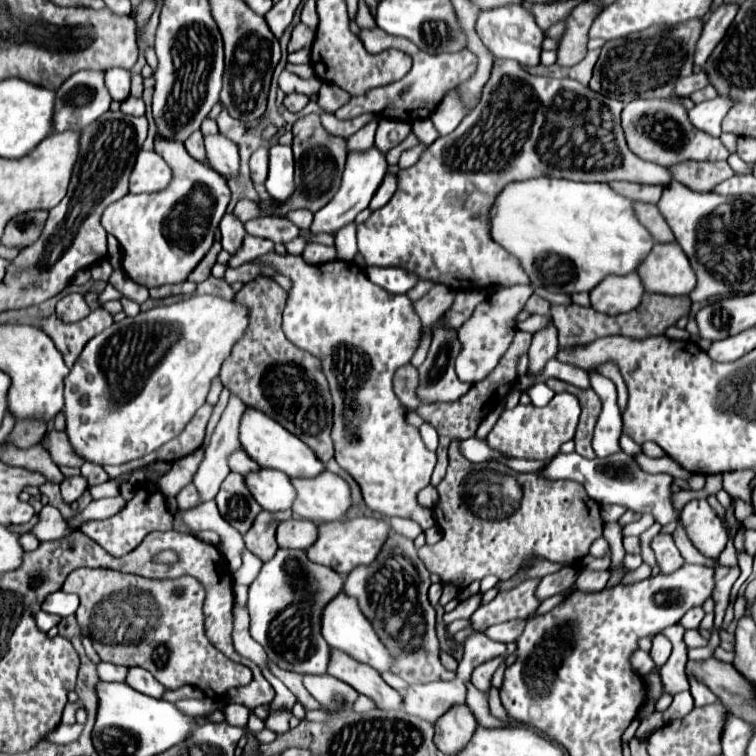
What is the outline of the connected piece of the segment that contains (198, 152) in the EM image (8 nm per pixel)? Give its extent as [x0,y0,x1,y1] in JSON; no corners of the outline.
[184,131,206,163]

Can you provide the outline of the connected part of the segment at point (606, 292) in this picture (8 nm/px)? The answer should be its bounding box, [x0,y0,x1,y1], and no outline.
[590,273,644,315]

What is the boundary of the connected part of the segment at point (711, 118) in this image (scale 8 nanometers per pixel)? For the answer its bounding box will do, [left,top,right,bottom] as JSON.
[688,95,734,137]

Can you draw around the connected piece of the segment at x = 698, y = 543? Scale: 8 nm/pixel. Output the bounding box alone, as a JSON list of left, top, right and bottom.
[680,499,728,559]

